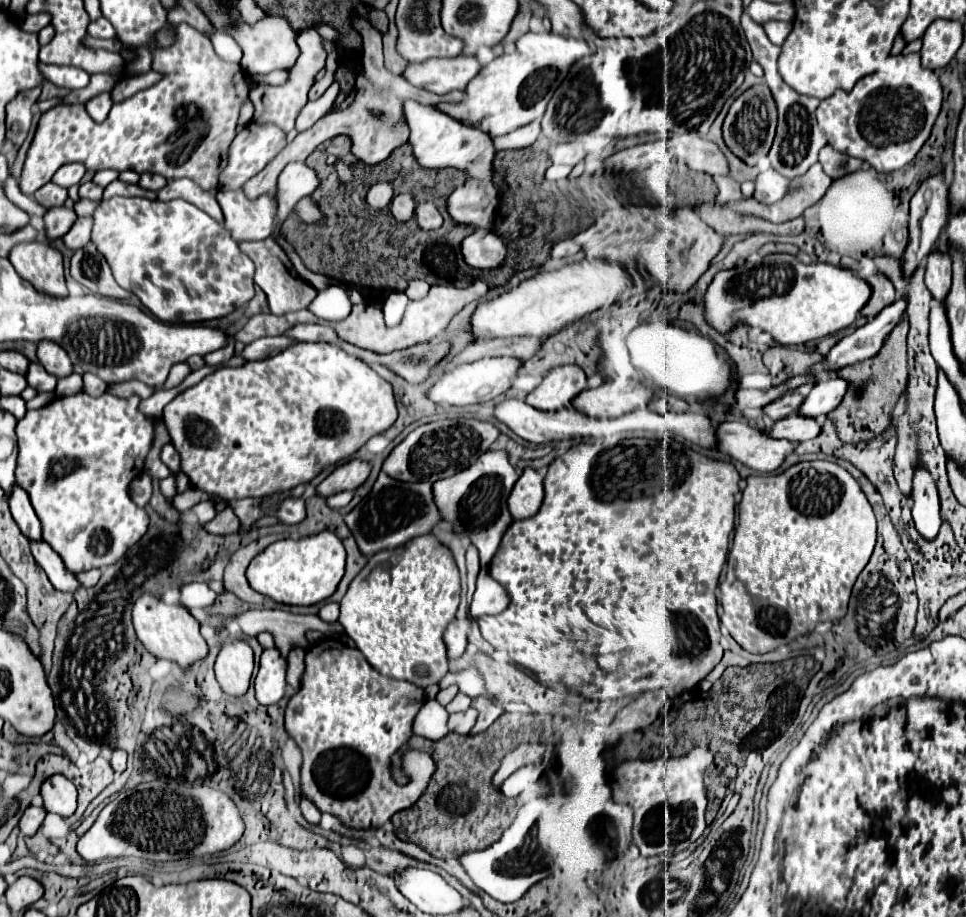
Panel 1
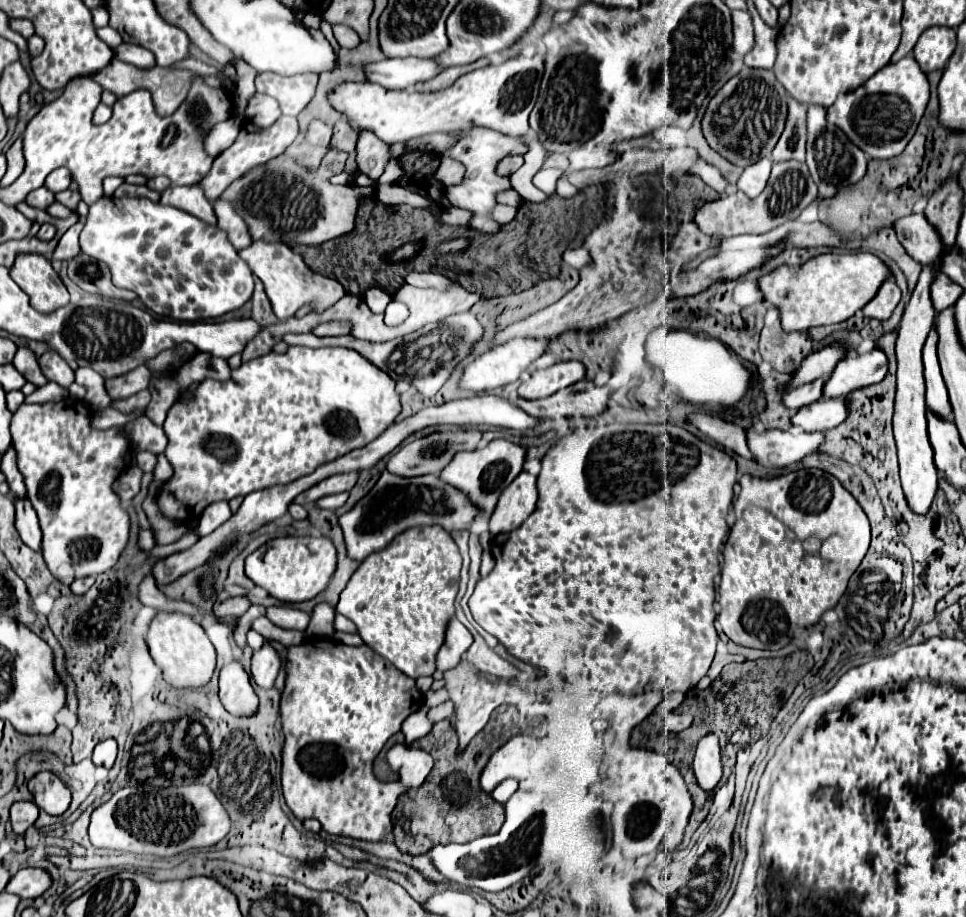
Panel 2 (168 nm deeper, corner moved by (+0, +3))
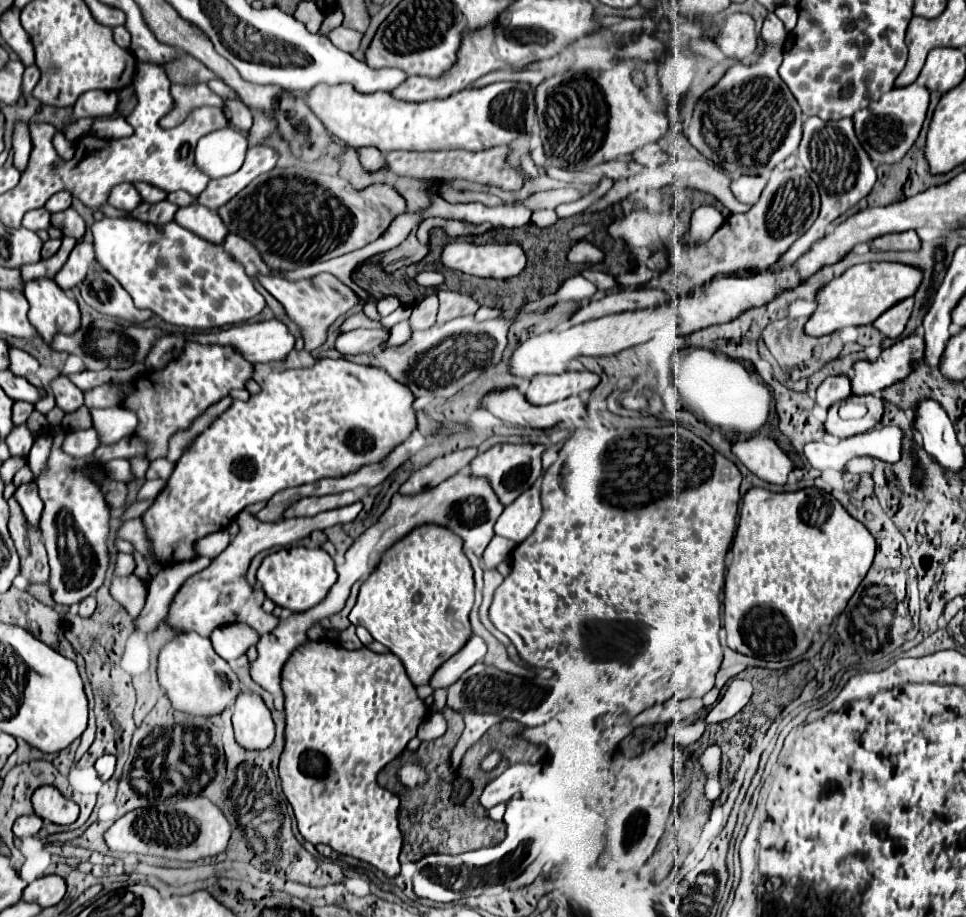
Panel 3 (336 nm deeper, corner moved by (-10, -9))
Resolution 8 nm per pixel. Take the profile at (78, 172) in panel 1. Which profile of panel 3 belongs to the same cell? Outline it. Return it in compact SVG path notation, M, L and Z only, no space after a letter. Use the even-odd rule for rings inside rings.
M63 190L63 192L53 194L53 196L47 200L45 210L49 210L49 212L53 214L53 212L61 212L61 210L65 210L65 208L69 208L69 206L71 206L71 194Z

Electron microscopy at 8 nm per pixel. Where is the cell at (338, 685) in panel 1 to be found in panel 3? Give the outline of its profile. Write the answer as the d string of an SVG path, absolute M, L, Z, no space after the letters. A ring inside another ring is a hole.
M307 640L285 662L281 670L281 690L285 696L285 748L279 760L281 788L293 806L301 836L317 844L327 844L339 854L347 854L381 870L387 878L399 874L401 832L397 830L399 798L377 784L379 770L395 760L417 734L419 724L427 718L429 710L417 698L405 668L397 656L377 654L369 648L347 650L331 640ZM315 780L325 782L325 794L313 796L311 786Z

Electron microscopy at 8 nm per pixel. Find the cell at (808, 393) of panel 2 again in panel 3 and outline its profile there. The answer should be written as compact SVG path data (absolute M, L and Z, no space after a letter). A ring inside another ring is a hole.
M837 374L837 376L829 376L823 380L823 384L817 388L817 404L821 408L829 408L835 402L845 400L847 396L851 396L851 382L845 374Z

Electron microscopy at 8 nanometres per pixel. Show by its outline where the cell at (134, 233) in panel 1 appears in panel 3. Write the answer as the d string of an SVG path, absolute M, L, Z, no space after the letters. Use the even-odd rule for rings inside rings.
M103 218L91 226L95 258L113 274L119 284L129 292L137 308L147 308L161 316L165 322L187 328L219 328L225 324L239 324L257 316L265 308L265 298L255 290L253 280L245 274L239 262L235 262L223 246L211 244L197 234L185 230L183 226L169 222L155 226L141 220L125 218Z

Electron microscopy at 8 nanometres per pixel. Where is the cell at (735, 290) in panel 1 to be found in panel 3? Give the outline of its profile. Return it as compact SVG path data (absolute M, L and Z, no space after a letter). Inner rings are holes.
M869 262L851 266L839 278L833 278L825 288L817 294L817 310L805 324L805 334L809 336L825 336L841 330L845 326L863 326L873 324L885 310L895 306L897 302L913 296L923 280L923 270L897 264L897 262Z

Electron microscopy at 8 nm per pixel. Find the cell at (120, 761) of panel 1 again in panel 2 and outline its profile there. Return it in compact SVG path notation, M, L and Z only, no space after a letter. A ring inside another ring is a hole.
M103 740L95 746L93 752L93 762L97 766L105 766L105 768L113 768L117 758L117 742L115 740Z

